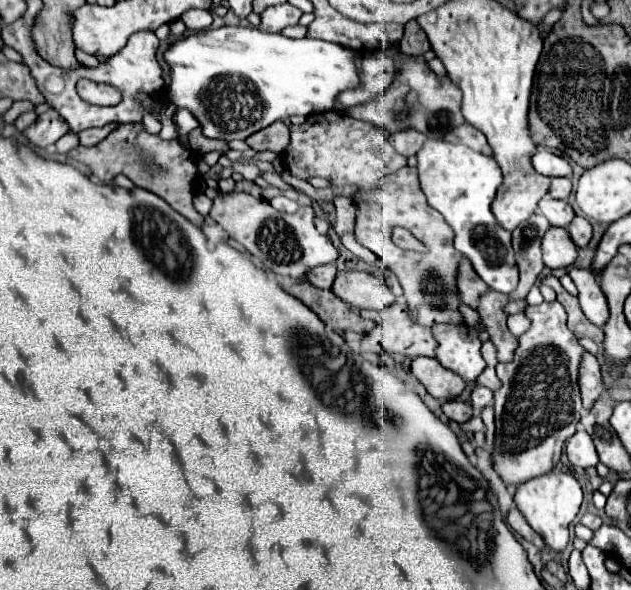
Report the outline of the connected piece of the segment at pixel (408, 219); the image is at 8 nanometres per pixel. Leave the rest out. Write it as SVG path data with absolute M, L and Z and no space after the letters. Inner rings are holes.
M402 167L396 173L386 175L380 185L372 191L362 193L366 209L358 209L354 234L359 244L372 251L400 281L404 287L404 297L408 303L408 313L420 325L432 327L434 323L464 323L458 307L460 295L456 287L458 265L464 257L454 251L454 231L444 221L444 217L428 207L426 197L418 185L416 167ZM395 226L406 227L420 239L426 247L424 253L404 251L393 246L390 238Z

